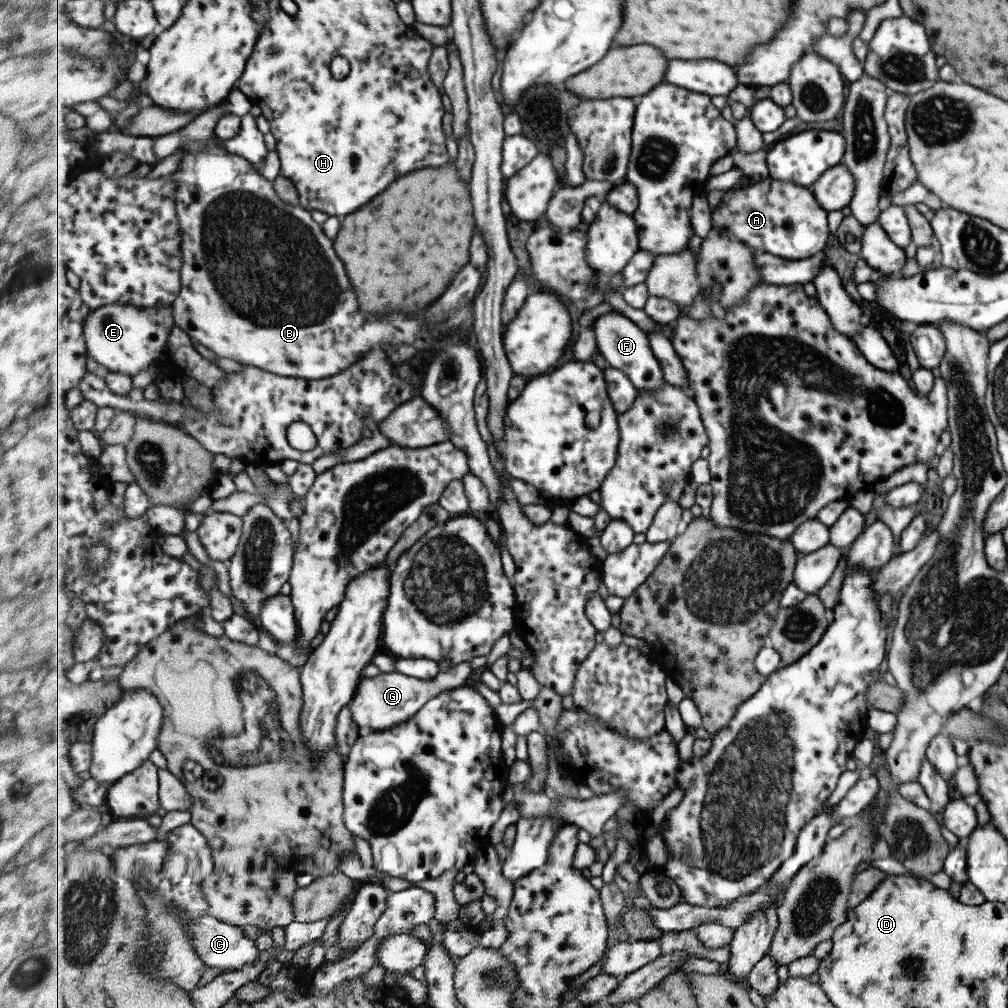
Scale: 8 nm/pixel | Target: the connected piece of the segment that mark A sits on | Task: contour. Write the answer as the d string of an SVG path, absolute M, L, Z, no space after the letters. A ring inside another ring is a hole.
M769 178L761 182L753 182L749 187L727 191L724 198L712 211L713 228L727 230L733 238L751 245L758 253L771 253L787 260L803 260L815 256L827 244L827 222L825 209L815 200L815 194L809 187L783 182Z

